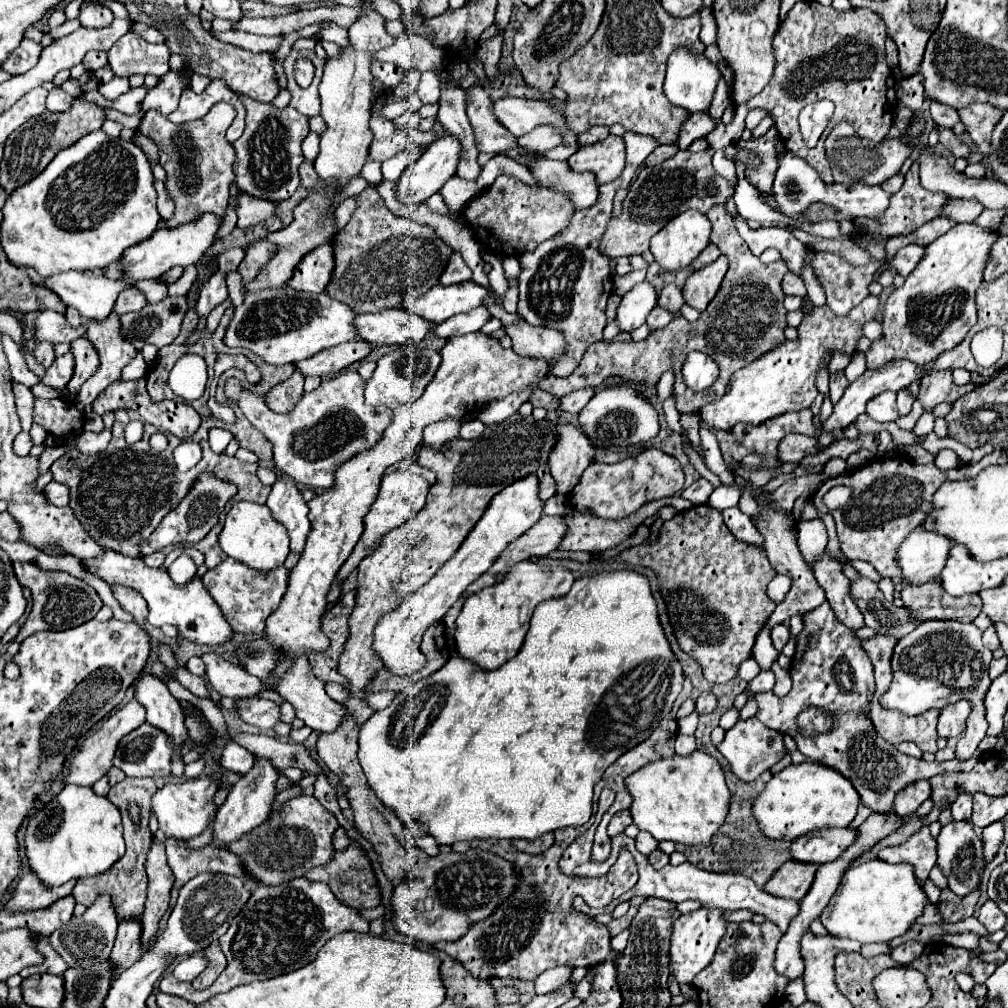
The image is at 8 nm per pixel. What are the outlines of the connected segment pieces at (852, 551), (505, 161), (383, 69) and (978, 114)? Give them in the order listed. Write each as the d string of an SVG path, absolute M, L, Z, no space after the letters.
M994 450L990 456L984 456L978 464L968 464L960 466L954 470L938 470L936 464L914 464L906 458L890 458L890 460L874 460L858 470L854 474L846 476L836 476L824 482L818 492L812 496L812 502L816 508L826 514L830 512L826 504L822 502L824 494L834 488L834 486L850 486L852 488L852 498L848 504L844 504L838 510L832 510L832 518L836 522L838 538L840 538L840 550L848 560L866 560L870 562L876 572L882 578L894 578L900 574L900 568L896 568L894 556L898 546L904 542L904 538L916 530L922 522L924 516L932 508L932 496L938 490L938 486L946 480L966 480L978 476L980 470L984 470L990 464L1004 464L1006 454L1002 450Z
M500 154L500 156L494 156L492 160L488 160L486 166L482 168L480 178L476 180L478 188L480 188L480 190L490 188L500 174L516 176L516 178L520 178L524 184L538 186L538 184L536 184L536 176L532 176L532 172L530 172L526 166L522 166L522 164L518 164L518 162L514 162L514 160L510 160L510 158L506 158L506 156Z
M374 60L370 66L374 78L378 78L384 84L384 90L390 90L392 86L398 86L398 82L402 82L404 78L404 70L392 62L378 62Z
M968 104L958 110L960 122L966 126L970 138L974 144L978 144L978 150L988 156L992 128L996 128L996 120L1000 120L1002 112L990 104Z

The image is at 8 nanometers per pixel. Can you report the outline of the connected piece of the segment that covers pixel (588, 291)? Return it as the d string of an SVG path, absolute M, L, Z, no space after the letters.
M632 132L624 134L626 144L626 168L622 176L614 182L604 184L604 196L596 200L592 208L576 210L574 218L568 228L564 228L554 238L542 242L532 252L524 252L518 256L520 262L520 276L518 276L518 314L534 326L546 326L562 332L566 340L566 350L556 364L550 364L550 374L558 378L570 376L576 366L580 364L586 348L594 342L602 340L602 330L606 326L606 300L612 294L612 276L608 268L608 256L600 254L598 246L606 232L608 218L612 214L612 198L618 188L628 188L632 183L632 176L636 174L638 166L646 160L650 152L656 148L656 140L650 136L638 136Z

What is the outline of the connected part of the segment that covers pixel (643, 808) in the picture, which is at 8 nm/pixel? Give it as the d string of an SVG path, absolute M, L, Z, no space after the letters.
M692 752L692 756L662 758L628 776L626 788L632 796L630 814L638 830L650 832L658 842L672 840L688 846L710 844L714 832L728 816L730 790L724 780L720 764L706 752Z

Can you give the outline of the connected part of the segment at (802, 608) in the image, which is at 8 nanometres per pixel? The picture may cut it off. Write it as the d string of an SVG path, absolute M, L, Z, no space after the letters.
M768 500L766 506L760 506L760 518L756 520L756 528L764 536L764 548L766 548L770 564L776 568L778 574L784 574L784 576L788 576L792 580L792 588L790 588L786 600L776 606L776 610L768 618L768 626L774 628L774 626L782 624L786 618L792 618L796 614L804 616L804 614L812 612L814 608L818 608L822 602L826 602L824 590L818 586L816 578L812 574L812 568L804 562L804 558L802 558L802 554L798 550L798 544L796 544L796 538L794 538L794 518L778 512L772 506L772 502Z

